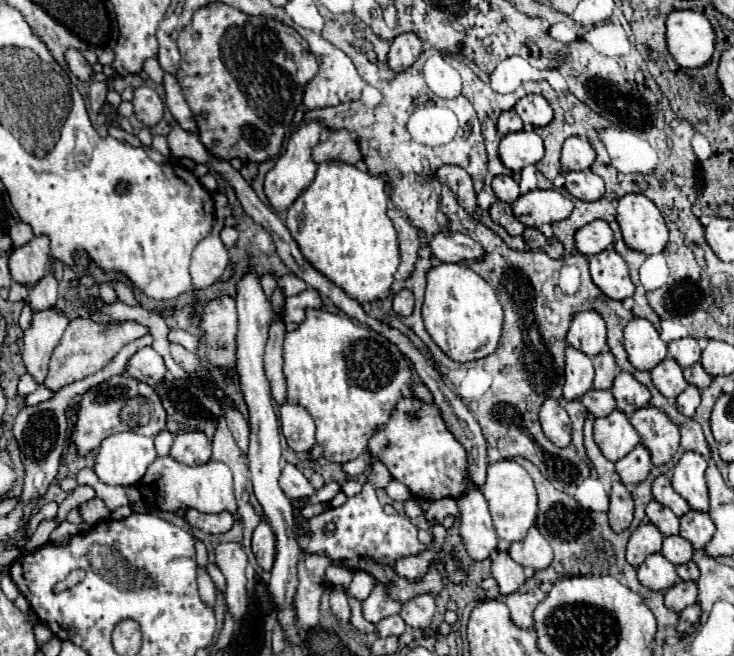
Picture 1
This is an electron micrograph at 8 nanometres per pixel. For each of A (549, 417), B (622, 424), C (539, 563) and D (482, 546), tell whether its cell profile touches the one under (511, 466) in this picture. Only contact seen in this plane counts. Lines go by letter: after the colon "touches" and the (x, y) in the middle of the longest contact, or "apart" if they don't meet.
A: apart
B: apart
C: touches (523, 537)
D: touches (490, 515)

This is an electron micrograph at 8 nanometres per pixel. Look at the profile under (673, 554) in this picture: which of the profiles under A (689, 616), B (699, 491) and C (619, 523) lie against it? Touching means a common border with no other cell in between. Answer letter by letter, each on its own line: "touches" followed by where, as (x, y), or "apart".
A: apart
B: apart
C: apart

